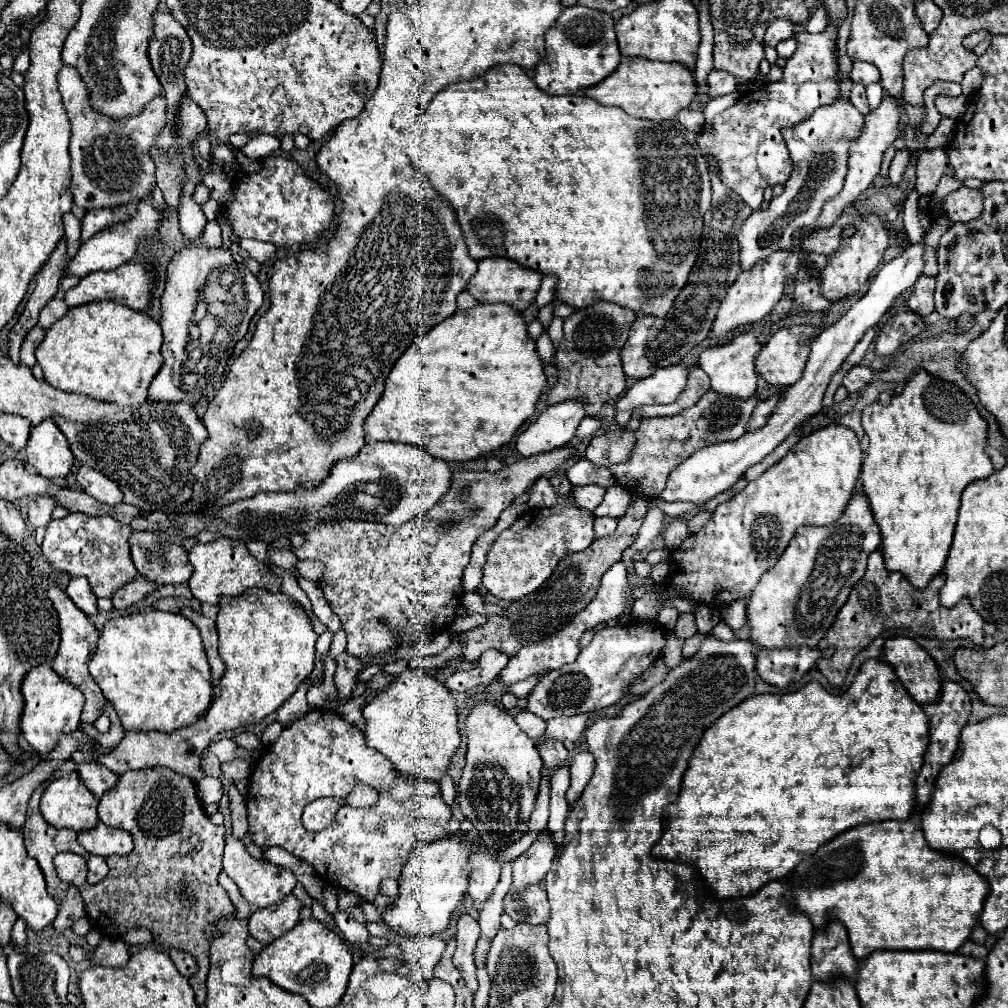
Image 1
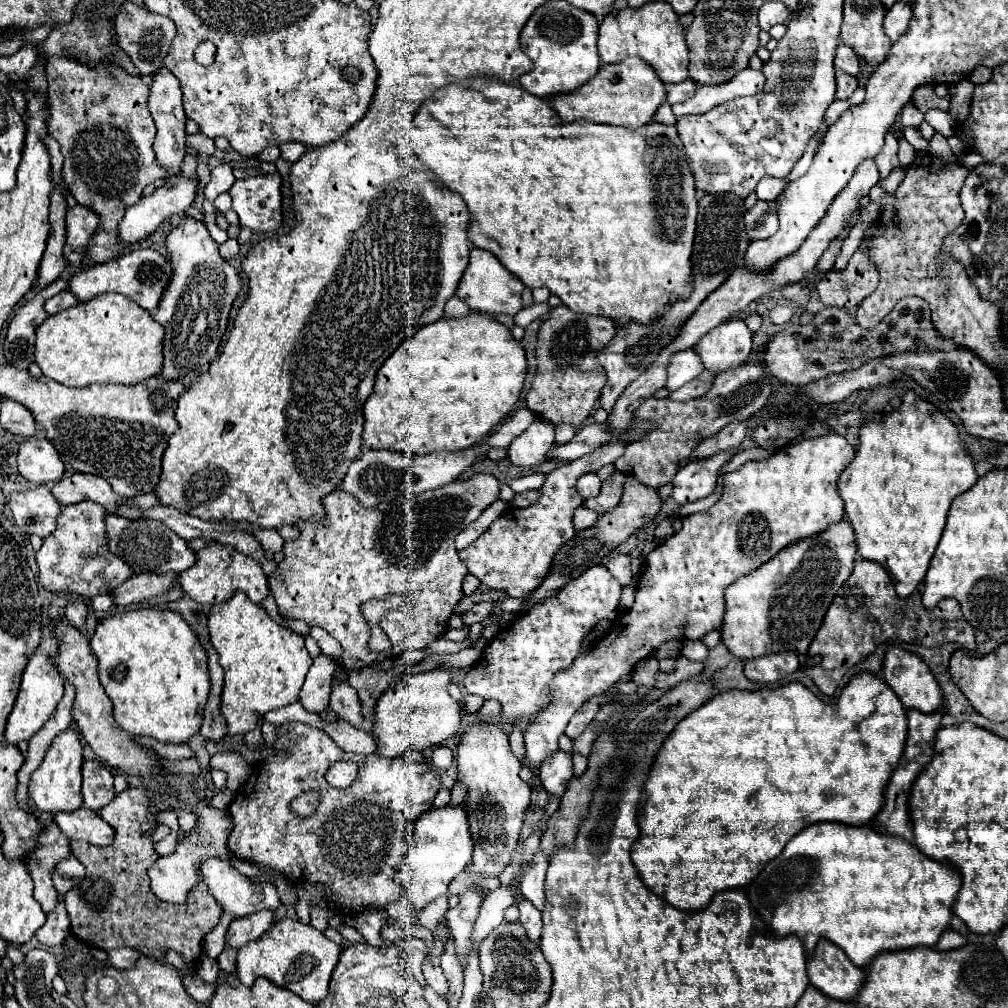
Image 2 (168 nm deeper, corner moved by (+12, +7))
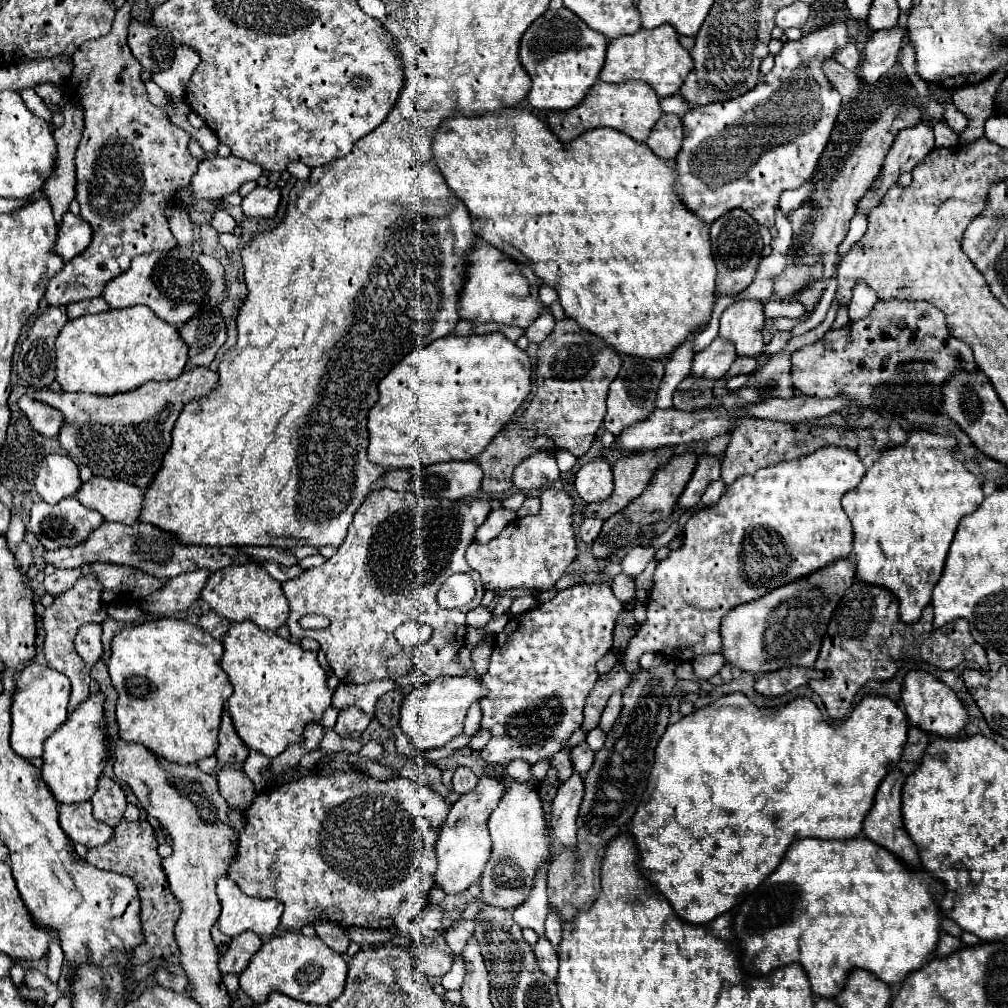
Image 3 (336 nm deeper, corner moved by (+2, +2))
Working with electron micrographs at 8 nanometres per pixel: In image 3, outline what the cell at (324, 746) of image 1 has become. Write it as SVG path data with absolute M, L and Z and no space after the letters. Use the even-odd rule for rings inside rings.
M346 771L346 773L314 773L308 777L302 777L292 783L282 783L272 789L264 789L254 803L246 809L246 827L238 835L238 849L234 855L234 863L228 869L228 877L250 897L260 897L260 899L278 899L284 903L284 913L282 913L282 927L290 931L300 931L304 925L314 925L318 921L334 921L342 929L348 927L370 927L370 929L392 929L396 927L396 917L406 907L410 915L418 913L426 903L430 889L434 887L434 873L438 867L434 845L438 839L438 829L444 825L448 813L448 803L434 793L428 787L418 785L416 781L408 777L396 777L392 781L378 781L370 775L364 775L360 771Z

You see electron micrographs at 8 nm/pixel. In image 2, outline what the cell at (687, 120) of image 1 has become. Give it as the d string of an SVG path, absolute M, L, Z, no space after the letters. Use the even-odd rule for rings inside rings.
M664 102L664 104L658 108L658 112L654 114L652 120L664 122L664 124L674 124L674 122L676 122L676 116L674 116L674 112L672 112L672 106L670 106L668 102Z

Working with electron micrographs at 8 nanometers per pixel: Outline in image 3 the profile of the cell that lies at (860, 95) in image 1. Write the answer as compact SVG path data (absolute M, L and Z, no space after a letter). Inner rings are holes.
M834 59L824 61L822 71L826 73L826 79L830 79L830 83L838 89L838 93L842 95L844 101L856 99L858 93L862 91L862 81L858 79L858 75L852 73L852 71L848 71L848 69L844 69Z

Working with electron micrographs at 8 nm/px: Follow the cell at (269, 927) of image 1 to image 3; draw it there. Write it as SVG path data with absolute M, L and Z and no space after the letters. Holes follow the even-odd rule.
M242 933L240 937L234 937L228 945L228 951L218 961L220 973L240 975L248 967L248 961L260 947L262 947L262 939L256 933Z

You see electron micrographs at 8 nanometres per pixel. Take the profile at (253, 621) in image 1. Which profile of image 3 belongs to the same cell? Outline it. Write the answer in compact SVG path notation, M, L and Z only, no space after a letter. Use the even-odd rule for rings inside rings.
M252 621L232 623L222 645L222 669L234 687L228 713L244 745L266 757L278 757L288 745L302 743L304 727L322 719L334 693L326 685L326 673L318 665L316 653L262 631Z

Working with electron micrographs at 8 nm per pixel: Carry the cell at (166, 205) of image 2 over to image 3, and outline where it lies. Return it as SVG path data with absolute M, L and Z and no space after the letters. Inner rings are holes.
M208 157L200 163L198 173L192 179L196 199L222 199L234 193L246 181L256 181L262 175L262 167L240 157Z

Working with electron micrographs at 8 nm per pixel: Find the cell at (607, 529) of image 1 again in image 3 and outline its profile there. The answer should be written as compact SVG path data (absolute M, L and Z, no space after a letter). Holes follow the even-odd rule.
M584 519L582 525L580 525L580 539L584 543L592 543L598 537L600 529L602 529L602 521L600 519Z

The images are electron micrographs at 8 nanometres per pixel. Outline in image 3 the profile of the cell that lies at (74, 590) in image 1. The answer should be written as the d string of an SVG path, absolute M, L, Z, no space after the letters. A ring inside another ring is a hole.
M98 623L82 625L82 629L78 629L74 645L86 665L94 665L102 657L100 637L102 637L102 625L98 625Z

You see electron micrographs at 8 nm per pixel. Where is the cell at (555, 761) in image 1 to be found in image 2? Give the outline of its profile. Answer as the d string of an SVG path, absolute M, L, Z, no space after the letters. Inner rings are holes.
M558 750L540 764L540 780L546 792L562 796L572 780L572 754Z

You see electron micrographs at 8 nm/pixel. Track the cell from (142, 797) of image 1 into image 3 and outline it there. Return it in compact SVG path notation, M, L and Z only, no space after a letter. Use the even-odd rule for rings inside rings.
M122 819L114 827L114 837L106 845L90 849L86 853L86 859L90 865L94 865L98 869L128 875L138 885L138 893L142 897L142 927L146 933L146 943L142 943L134 949L132 963L142 965L152 957L164 957L164 955L176 953L178 945L176 945L176 937L174 937L174 923L180 915L180 905L178 905L176 897L170 893L168 881L164 877L164 869L160 867L158 841L156 841L154 827L148 825L146 821L130 823L130 821Z

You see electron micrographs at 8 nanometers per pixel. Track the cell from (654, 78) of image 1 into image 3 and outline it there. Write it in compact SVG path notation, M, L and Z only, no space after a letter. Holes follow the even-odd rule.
M596 81L592 85L592 89L588 91L588 95L584 97L582 105L568 109L568 111L550 111L544 121L550 127L550 131L554 131L558 141L562 141L562 143L568 143L574 137L578 137L594 127L610 127L620 133L626 133L628 137L632 137L638 143L644 143L646 137L650 135L650 129L654 127L654 123L660 117L662 117L660 99L646 83L626 81L620 85L608 85L602 81Z

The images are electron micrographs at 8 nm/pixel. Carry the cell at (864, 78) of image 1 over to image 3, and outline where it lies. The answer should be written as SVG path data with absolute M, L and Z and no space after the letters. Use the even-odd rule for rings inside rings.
M852 43L838 49L838 53L834 53L834 61L838 61L842 67L846 67L848 71L854 71L854 73L858 73L858 69L860 69L860 53Z

